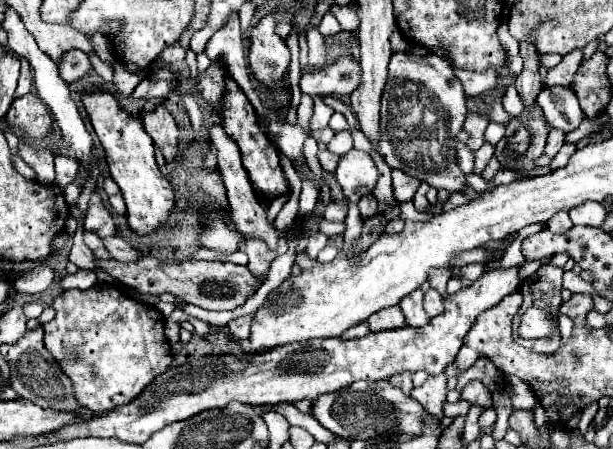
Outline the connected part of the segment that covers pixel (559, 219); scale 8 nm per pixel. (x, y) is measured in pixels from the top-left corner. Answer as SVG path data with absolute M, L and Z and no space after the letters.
M558 212L550 222L548 222L548 230L554 234L566 234L568 228L572 228L572 220L568 216L568 212Z

